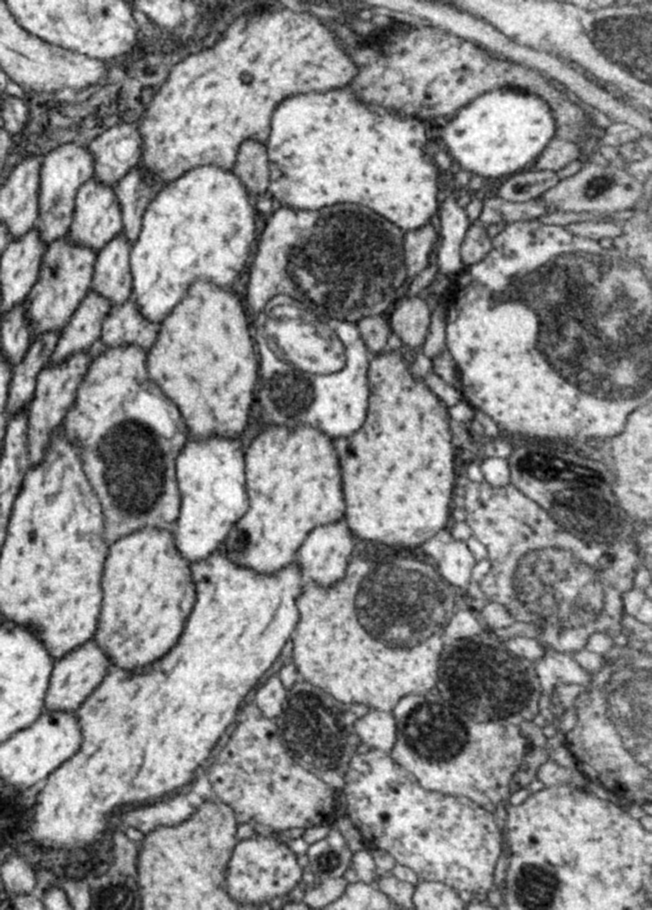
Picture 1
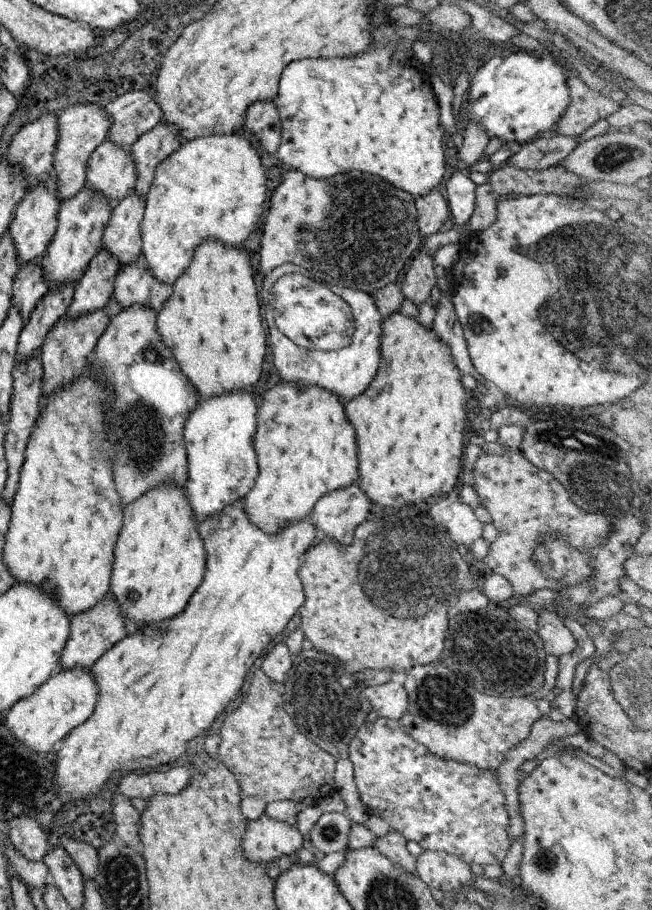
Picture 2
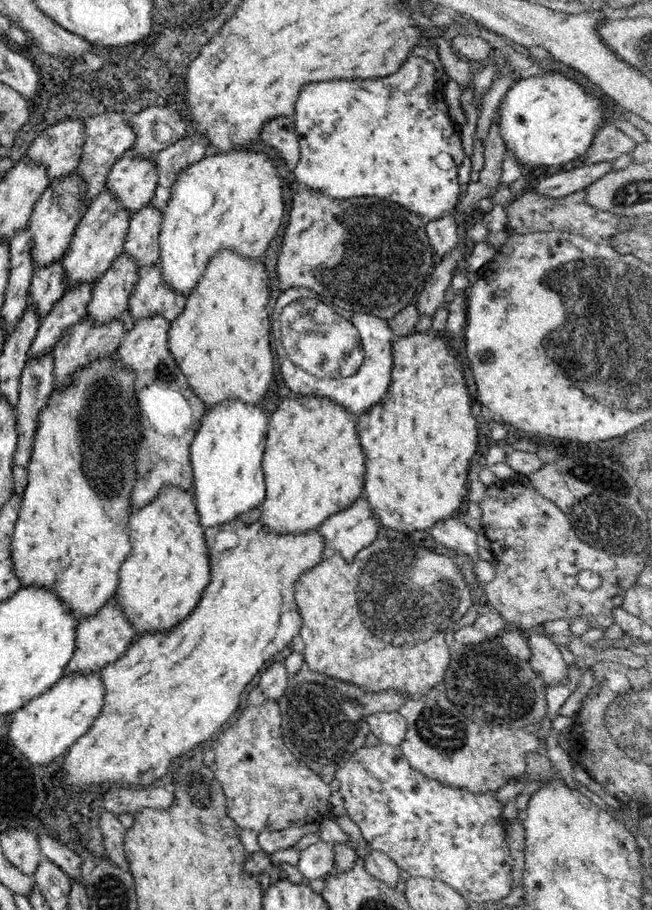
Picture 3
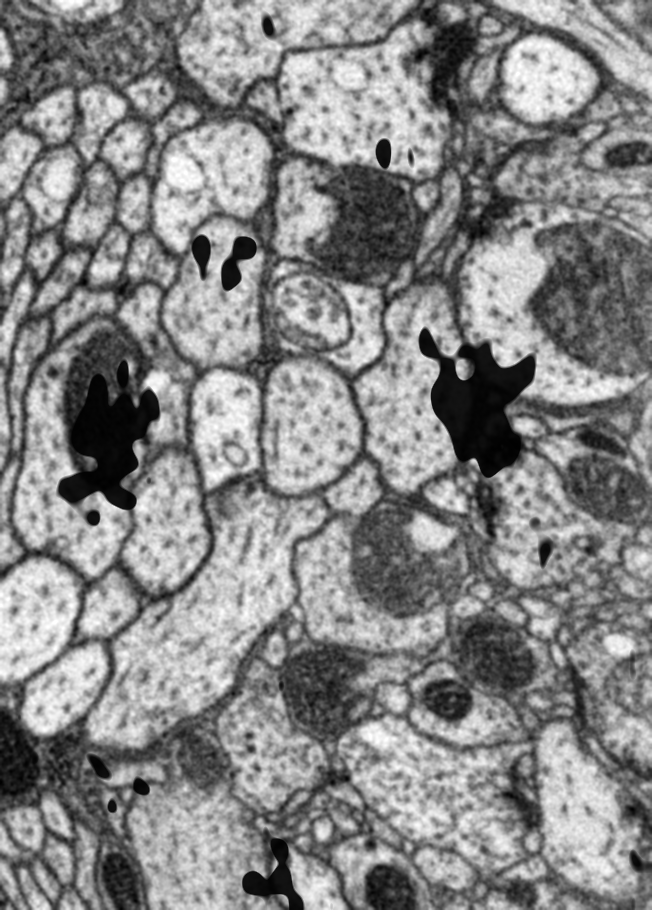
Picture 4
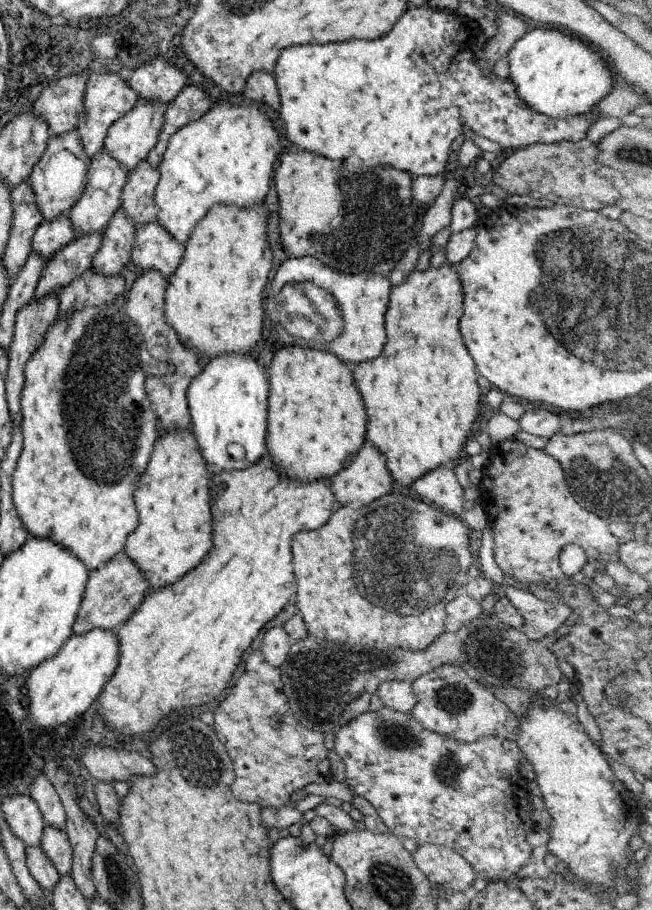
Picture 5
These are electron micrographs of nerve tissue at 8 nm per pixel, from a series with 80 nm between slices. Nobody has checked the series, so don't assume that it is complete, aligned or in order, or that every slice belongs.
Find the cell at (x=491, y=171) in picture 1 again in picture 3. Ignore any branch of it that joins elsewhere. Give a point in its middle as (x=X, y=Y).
(x=547, y=121)

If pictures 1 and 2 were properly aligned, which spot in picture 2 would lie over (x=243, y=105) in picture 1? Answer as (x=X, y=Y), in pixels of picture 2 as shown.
(x=251, y=77)

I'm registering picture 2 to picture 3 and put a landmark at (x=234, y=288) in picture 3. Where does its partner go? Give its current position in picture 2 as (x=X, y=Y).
(x=223, y=264)

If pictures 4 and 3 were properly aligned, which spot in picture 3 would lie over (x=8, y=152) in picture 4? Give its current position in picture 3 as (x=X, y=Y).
(x=23, y=169)

